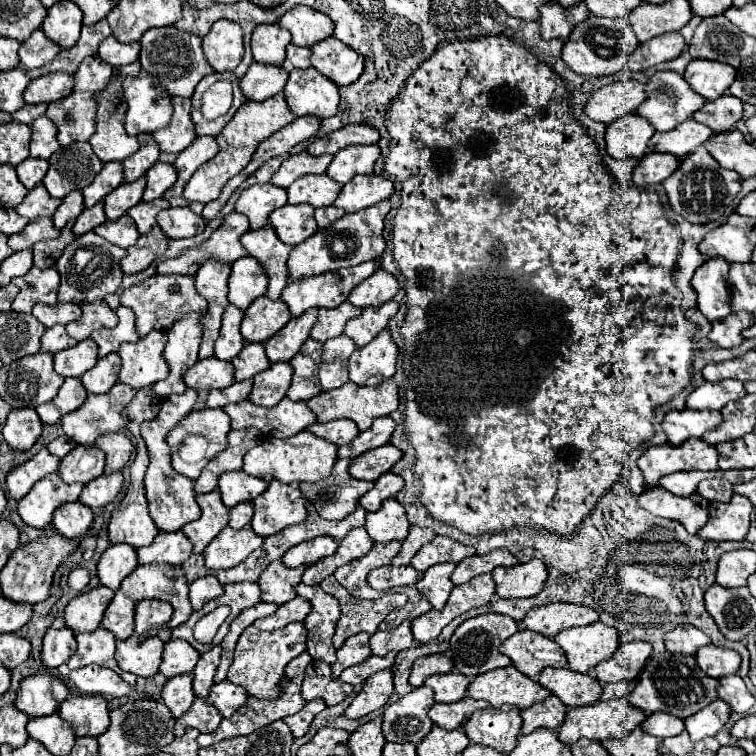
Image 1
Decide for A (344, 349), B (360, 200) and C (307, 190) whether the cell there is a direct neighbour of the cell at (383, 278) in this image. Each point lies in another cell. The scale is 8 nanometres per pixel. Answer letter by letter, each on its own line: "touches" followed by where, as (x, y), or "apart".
A: apart
B: apart
C: apart

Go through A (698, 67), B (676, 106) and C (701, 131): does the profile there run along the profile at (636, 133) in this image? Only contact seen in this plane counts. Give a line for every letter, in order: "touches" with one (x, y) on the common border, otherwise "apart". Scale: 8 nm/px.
A: apart
B: touches (646, 120)
C: touches (649, 140)

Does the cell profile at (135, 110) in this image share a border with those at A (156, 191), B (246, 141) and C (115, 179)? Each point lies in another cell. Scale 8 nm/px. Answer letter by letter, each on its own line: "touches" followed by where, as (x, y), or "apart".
A: apart
B: apart
C: apart

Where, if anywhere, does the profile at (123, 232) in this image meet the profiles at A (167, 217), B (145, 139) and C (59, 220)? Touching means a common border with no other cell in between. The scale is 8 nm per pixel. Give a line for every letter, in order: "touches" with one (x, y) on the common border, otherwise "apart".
A: apart
B: apart
C: apart

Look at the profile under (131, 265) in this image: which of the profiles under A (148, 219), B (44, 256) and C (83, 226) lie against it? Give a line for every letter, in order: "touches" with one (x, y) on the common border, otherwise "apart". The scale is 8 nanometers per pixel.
A: touches (149, 230)
B: apart
C: apart

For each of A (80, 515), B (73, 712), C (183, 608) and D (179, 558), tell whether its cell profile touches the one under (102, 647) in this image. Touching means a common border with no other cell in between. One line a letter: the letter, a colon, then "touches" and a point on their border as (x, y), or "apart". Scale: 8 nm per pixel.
A: apart
B: apart
C: touches (109, 631)
D: apart

